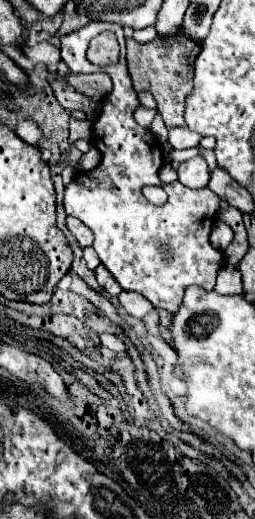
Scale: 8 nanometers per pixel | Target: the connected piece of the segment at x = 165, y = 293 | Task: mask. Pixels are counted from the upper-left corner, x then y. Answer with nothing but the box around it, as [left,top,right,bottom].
[60,22,226,312]

